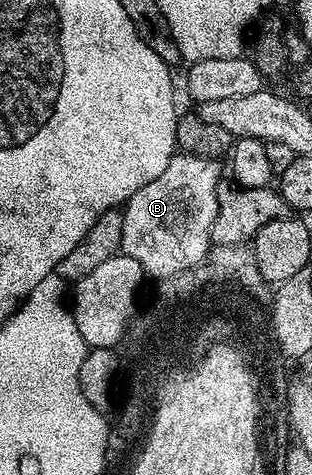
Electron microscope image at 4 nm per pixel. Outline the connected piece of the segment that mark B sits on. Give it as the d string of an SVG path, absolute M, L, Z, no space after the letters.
M186 154L172 156L169 166L161 170L161 177L149 186L141 186L137 194L128 198L123 213L123 246L122 255L136 260L148 277L154 273L176 272L180 268L188 271L195 270L195 261L206 256L213 247L211 227L217 218L219 209L219 181L220 161L209 158L197 158Z

